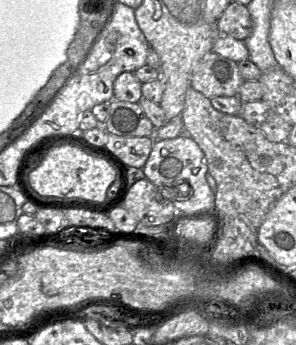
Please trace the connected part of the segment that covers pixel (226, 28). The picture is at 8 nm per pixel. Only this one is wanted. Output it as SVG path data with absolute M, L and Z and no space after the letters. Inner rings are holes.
M232 1L216 23L220 35L245 41L252 33L252 19L247 6Z

